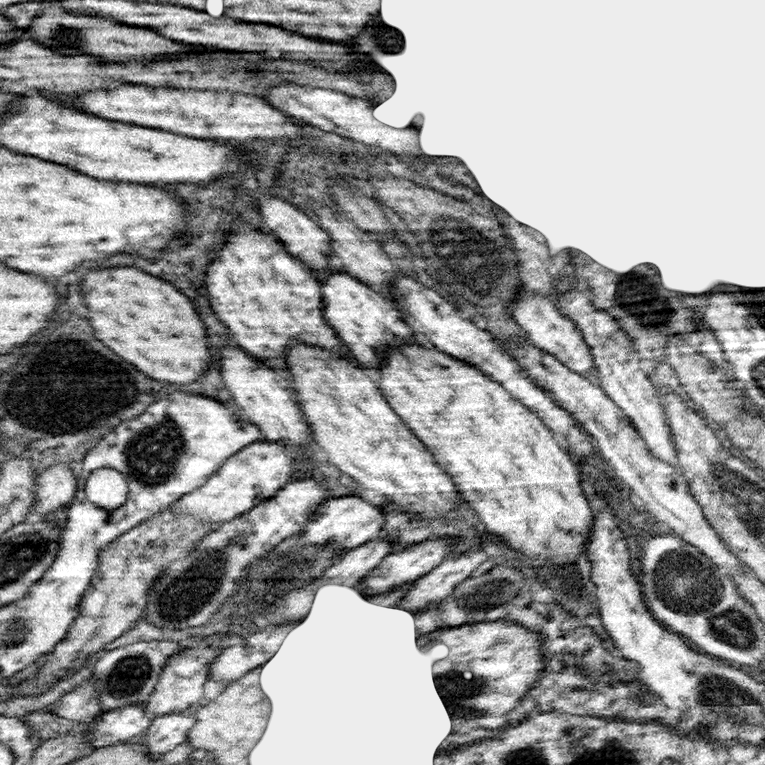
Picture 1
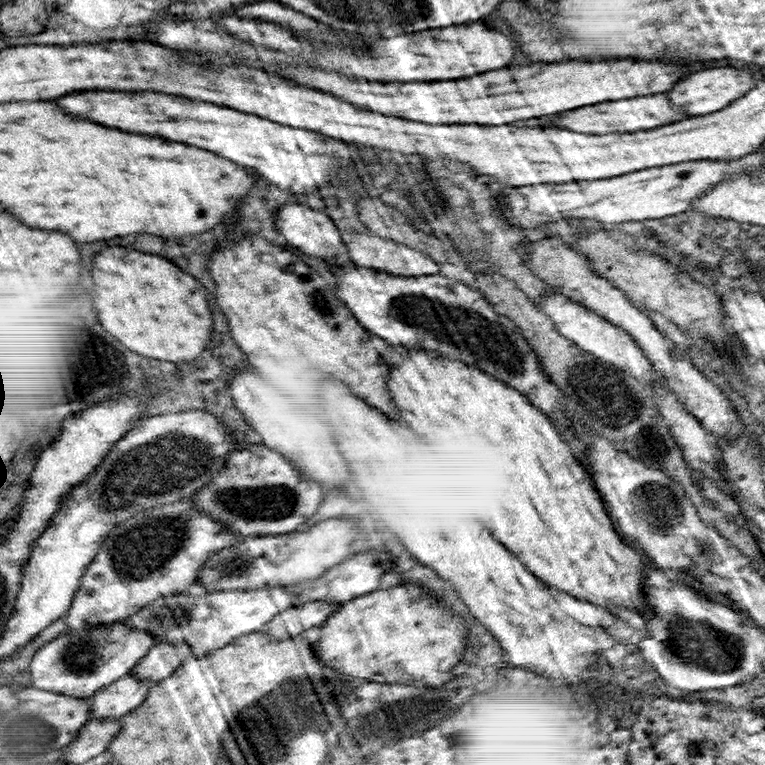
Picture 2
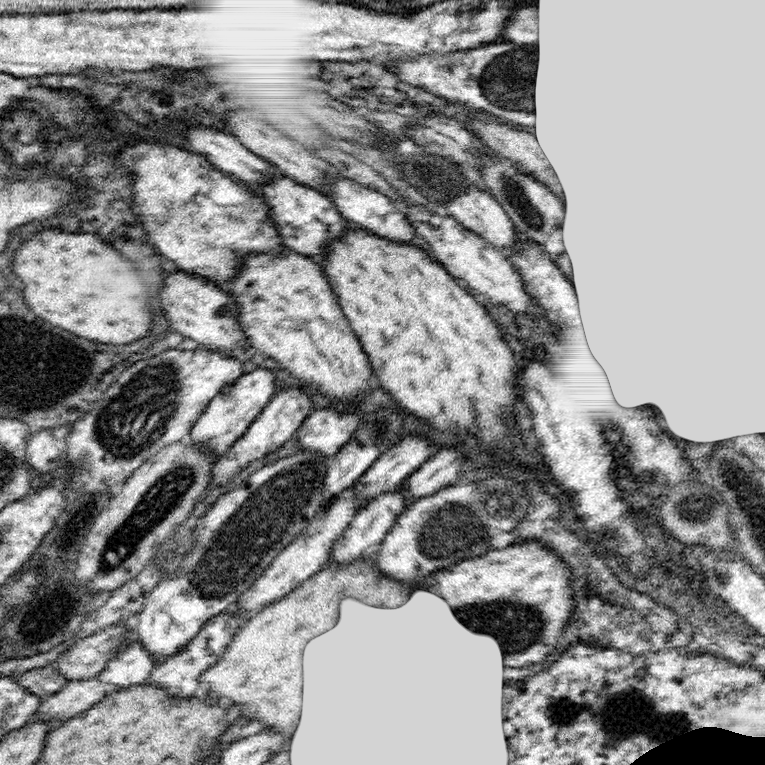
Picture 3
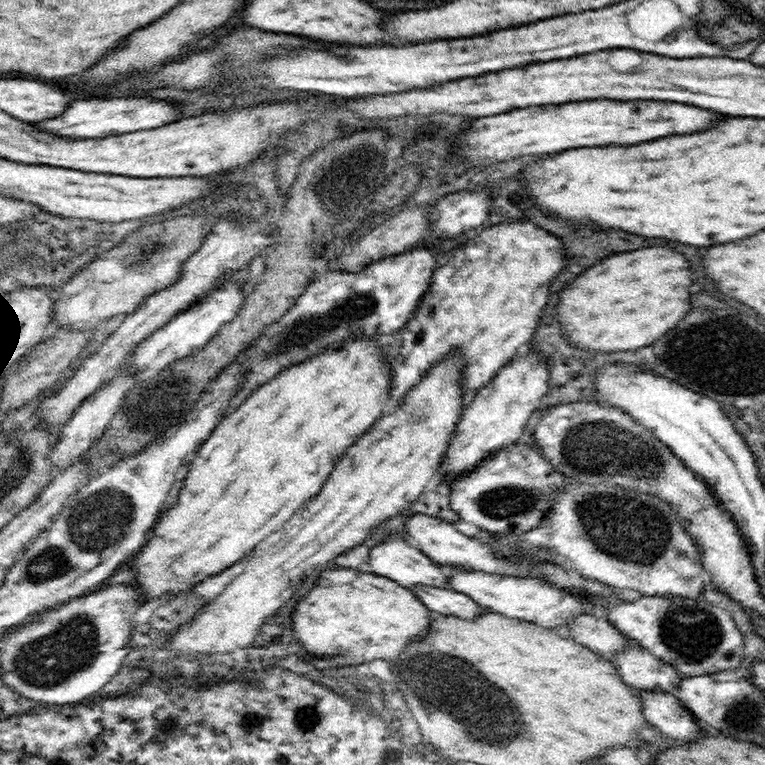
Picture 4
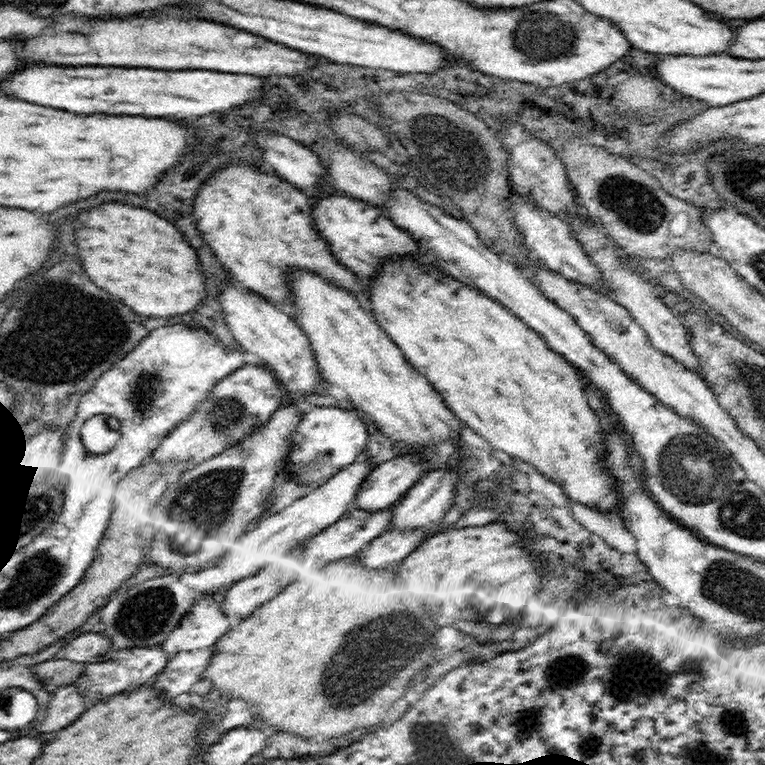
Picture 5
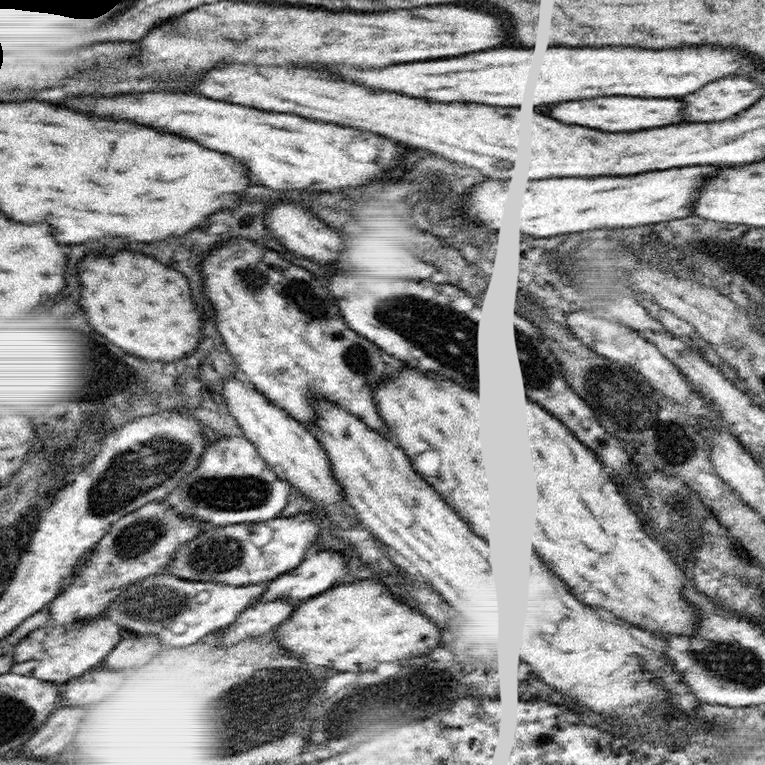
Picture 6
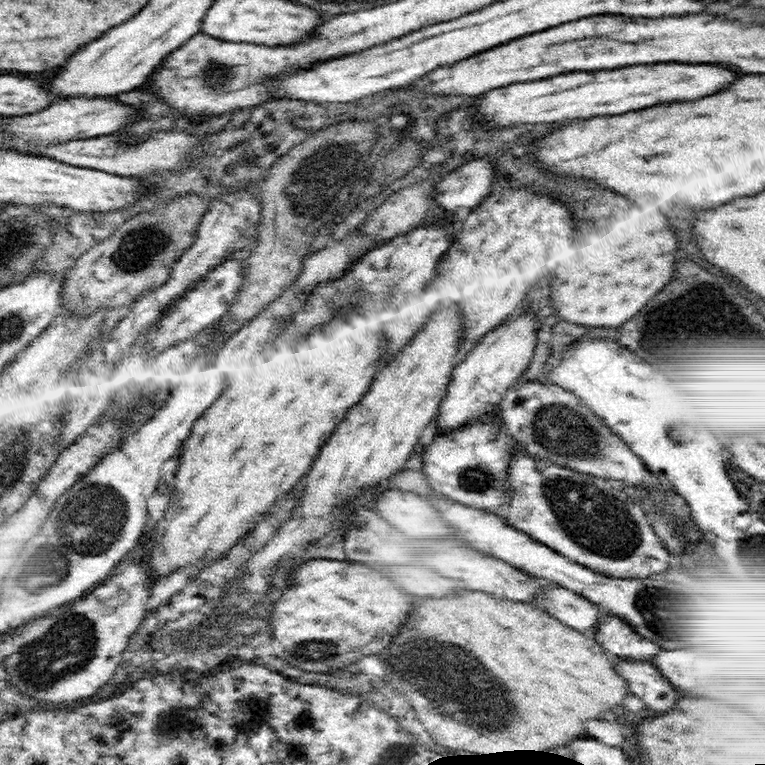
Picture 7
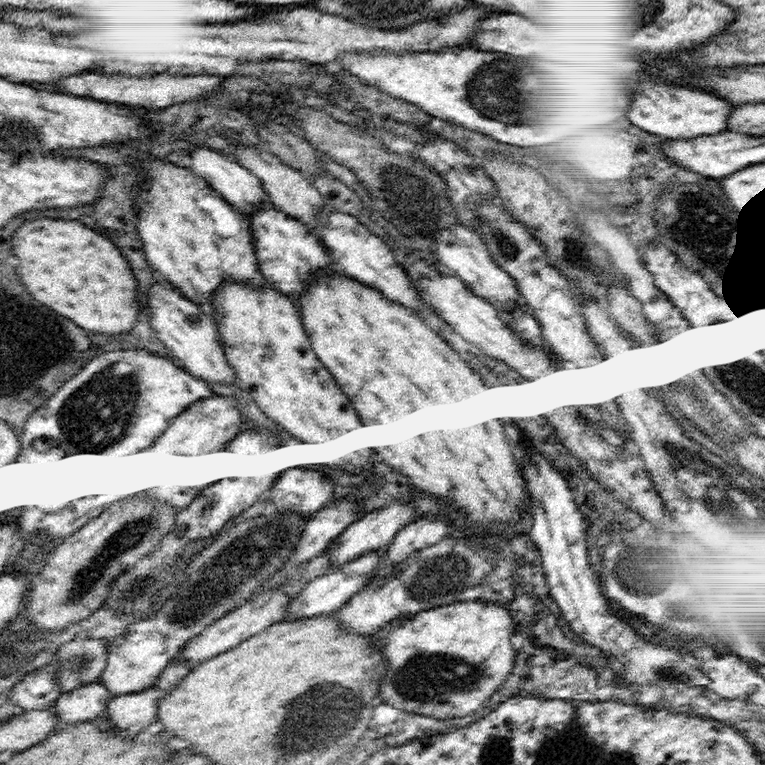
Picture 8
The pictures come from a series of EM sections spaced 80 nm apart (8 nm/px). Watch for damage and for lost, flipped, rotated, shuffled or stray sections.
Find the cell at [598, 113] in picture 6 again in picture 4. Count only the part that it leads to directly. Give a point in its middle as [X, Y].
[95, 119]

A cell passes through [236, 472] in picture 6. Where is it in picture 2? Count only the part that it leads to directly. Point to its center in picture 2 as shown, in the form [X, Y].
[261, 494]

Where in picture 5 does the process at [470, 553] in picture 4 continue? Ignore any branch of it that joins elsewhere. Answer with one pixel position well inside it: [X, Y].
[386, 484]

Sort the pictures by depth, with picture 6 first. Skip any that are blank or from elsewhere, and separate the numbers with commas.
6, 2, 4, 7, 5, 1, 8, 3

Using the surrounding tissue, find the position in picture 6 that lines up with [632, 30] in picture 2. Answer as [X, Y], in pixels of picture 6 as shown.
[655, 27]

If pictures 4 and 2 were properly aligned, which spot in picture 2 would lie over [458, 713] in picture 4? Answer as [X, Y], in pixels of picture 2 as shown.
[295, 731]

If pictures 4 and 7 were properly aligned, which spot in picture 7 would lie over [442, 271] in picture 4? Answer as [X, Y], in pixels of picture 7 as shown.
[438, 255]

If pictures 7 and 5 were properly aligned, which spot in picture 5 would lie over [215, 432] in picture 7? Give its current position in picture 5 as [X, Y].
[563, 391]

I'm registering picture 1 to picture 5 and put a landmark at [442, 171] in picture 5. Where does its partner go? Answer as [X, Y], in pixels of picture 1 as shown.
[460, 275]

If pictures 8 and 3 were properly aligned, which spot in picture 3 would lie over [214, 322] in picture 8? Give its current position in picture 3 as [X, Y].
[246, 308]

